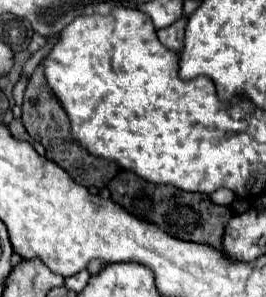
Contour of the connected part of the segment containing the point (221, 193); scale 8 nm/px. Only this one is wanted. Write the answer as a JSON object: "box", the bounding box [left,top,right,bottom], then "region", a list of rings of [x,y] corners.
{"box":[211,188,237,206],"region":[[[221,188],[221,190],[213,192],[213,194],[211,194],[211,198],[213,198],[213,202],[215,202],[215,204],[231,206],[231,204],[233,204],[233,200],[235,200],[237,196],[233,194],[233,190],[225,190],[225,188]]]}

